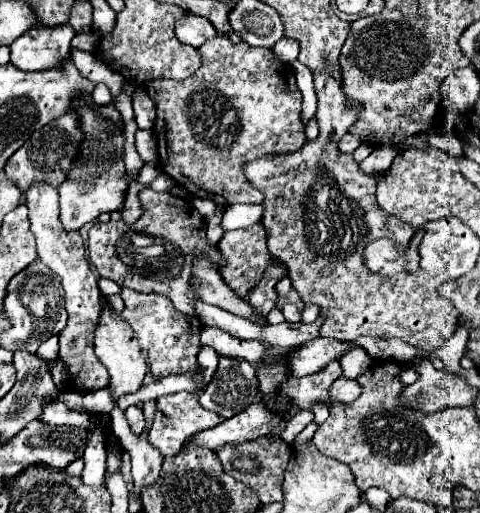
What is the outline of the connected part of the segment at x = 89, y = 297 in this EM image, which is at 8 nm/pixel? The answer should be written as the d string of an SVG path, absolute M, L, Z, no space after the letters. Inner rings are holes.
M34 183L26 195L26 205L30 209L30 229L36 235L36 249L38 249L38 259L50 267L54 275L60 277L62 287L64 287L64 307L68 311L68 323L60 331L60 351L58 357L66 365L66 375L68 375L68 389L78 391L78 393L88 393L96 391L104 385L108 385L108 373L106 367L98 361L94 355L94 331L100 323L102 315L102 293L98 291L96 285L96 275L90 269L90 263L84 257L84 245L82 237L78 231L64 231L62 223L58 219L58 191L52 189L46 183Z

